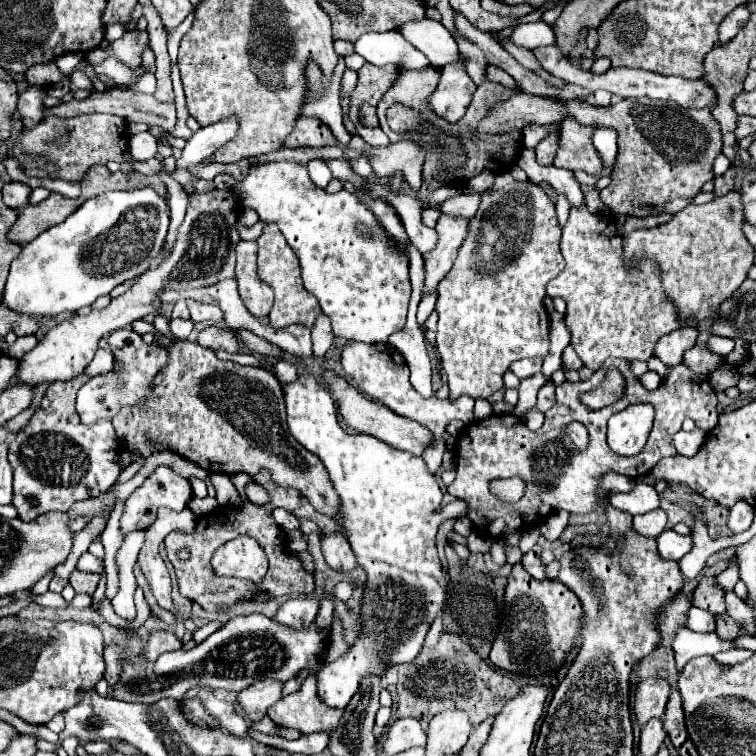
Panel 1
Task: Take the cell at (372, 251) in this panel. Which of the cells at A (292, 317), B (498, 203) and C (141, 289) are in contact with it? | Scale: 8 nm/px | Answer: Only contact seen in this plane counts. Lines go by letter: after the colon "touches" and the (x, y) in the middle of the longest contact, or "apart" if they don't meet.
A: touches (299, 264)
B: apart
C: touches (234, 191)

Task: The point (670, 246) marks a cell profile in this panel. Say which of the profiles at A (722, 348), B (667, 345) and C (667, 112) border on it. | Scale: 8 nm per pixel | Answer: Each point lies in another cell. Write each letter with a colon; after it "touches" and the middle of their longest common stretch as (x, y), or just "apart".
A: touches (711, 350)
B: touches (694, 345)
C: touches (681, 209)

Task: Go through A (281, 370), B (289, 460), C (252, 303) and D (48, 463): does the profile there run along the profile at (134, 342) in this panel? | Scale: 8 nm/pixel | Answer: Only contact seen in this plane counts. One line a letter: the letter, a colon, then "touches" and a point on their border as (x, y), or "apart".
A: apart
B: touches (153, 390)
C: apart
D: touches (85, 382)

